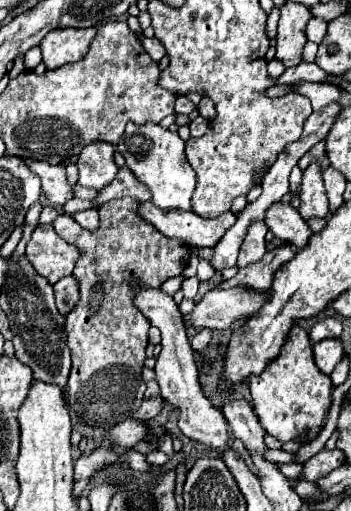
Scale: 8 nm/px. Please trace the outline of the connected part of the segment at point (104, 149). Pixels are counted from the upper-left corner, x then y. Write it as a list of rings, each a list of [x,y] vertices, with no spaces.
[[[106,142],[88,144],[80,152],[78,164],[76,164],[78,172],[80,172],[78,184],[86,186],[86,188],[94,188],[94,190],[106,188],[118,172],[118,166],[114,162],[114,150],[116,148]]]

